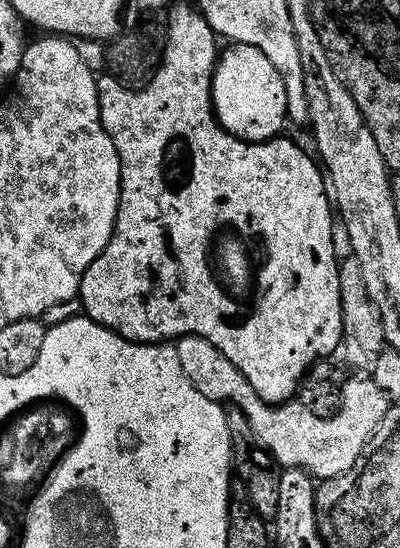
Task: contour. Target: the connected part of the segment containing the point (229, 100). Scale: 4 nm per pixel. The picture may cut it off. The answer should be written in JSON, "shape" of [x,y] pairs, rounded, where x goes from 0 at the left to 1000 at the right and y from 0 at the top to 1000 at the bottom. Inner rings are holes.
{"shape":[[[588,78],[565,84],[565,88],[565,93],[560,88],[545,99],[543,119],[533,124],[533,208],[540,210],[545,224],[598,254],[660,257],[700,248],[705,245],[703,230],[715,230],[718,224],[710,201],[693,199],[693,203],[668,204],[655,224],[640,224],[638,219],[623,217],[618,204],[600,203],[600,181],[623,181],[630,173],[643,173],[650,166],[668,164],[670,159],[700,161],[698,133],[688,133],[685,122],[675,115],[665,115],[660,108],[650,104],[635,106],[635,89],[628,82]],[[633,128],[655,128],[658,133],[655,137],[640,137]],[[593,135],[615,135],[605,141],[603,153],[595,159]]]}

